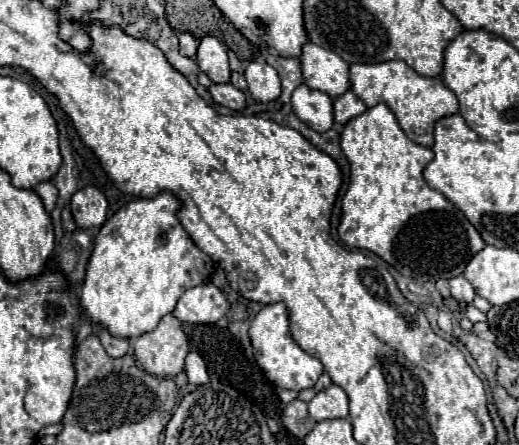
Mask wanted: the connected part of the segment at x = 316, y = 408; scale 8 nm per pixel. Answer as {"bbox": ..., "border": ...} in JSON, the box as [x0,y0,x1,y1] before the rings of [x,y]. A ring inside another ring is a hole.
{"bbox":[308,385,348,421],"border":[[[330,385],[326,391],[316,393],[316,397],[308,403],[308,411],[314,421],[346,417],[348,415],[348,397],[338,385]]]}

